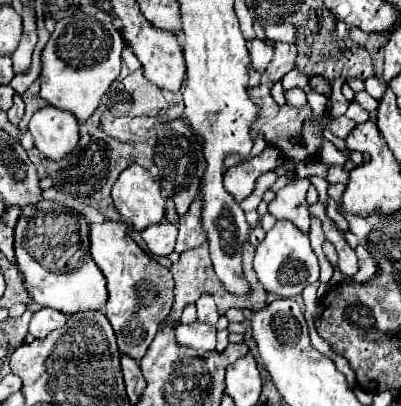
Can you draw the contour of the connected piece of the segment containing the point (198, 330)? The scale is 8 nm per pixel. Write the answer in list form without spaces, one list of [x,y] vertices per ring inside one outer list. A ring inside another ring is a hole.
[[[195,321],[189,325],[177,327],[177,343],[193,347],[193,349],[213,351],[215,339],[217,339],[217,329],[213,325],[201,325],[199,321]],[[209,329],[213,329],[213,331],[209,331]]]

